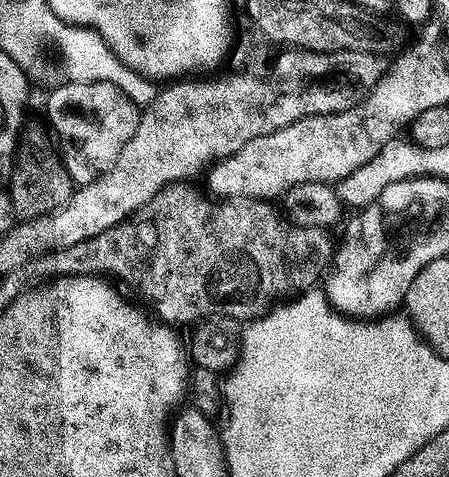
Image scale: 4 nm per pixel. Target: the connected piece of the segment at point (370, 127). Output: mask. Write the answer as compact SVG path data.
M371 90L366 98L337 113L303 117L277 132L251 140L227 158L218 159L206 171L208 188L215 194L214 197L227 200L271 200L297 184L338 183L375 158L379 150L400 133L401 128L406 129L420 114L415 104L403 102L405 98L401 98L401 94L377 94Z

